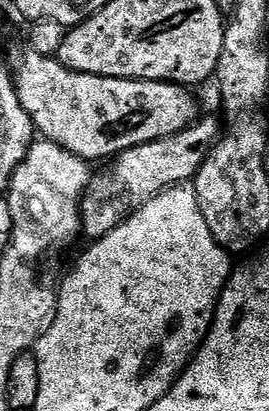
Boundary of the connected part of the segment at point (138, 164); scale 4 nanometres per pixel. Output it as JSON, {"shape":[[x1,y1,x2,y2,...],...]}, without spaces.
{"shape":[[202,116,195,124,188,125,186,129,175,135,164,137,164,139,155,139,151,143,131,147,126,153,117,154,115,160,110,164,114,165,103,177,94,176,90,180,89,189,81,201,81,224,84,236,96,239,107,235,111,231,115,231,115,227,119,227,128,217,135,215,135,211,139,211,139,207,143,207,143,203,151,203,151,199,155,199,155,195,159,195,163,190,192,182,199,169,209,158,209,152,213,150,222,133,223,125,218,118,216,121,213,117]]}

